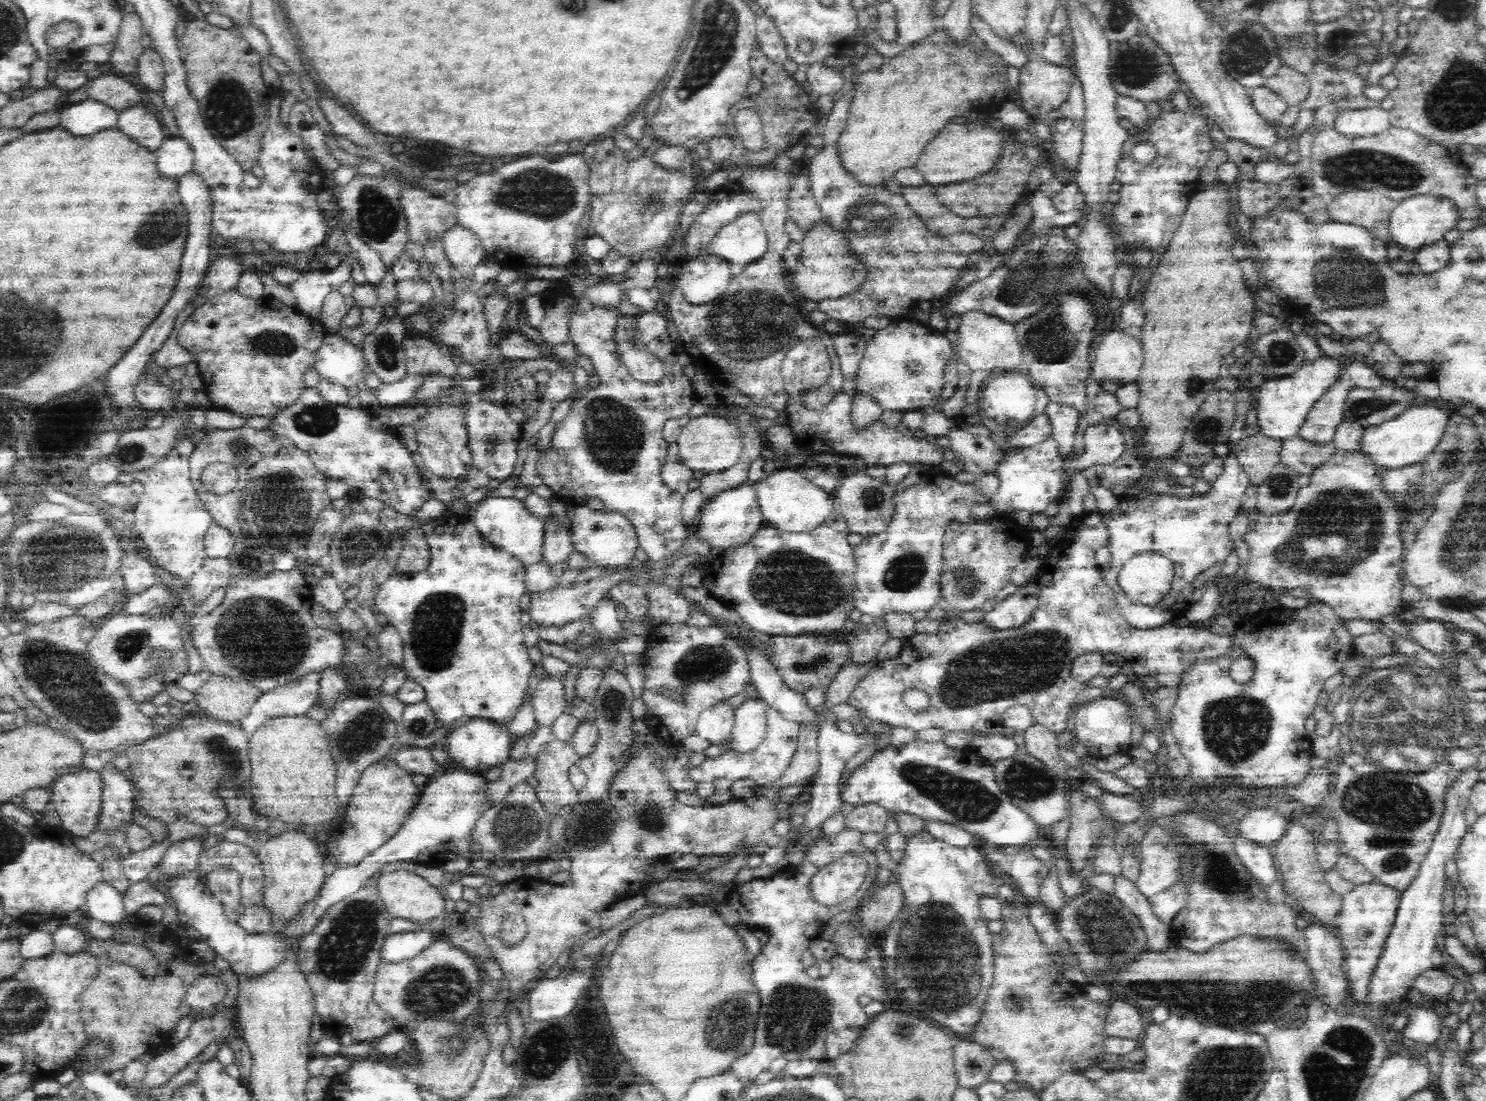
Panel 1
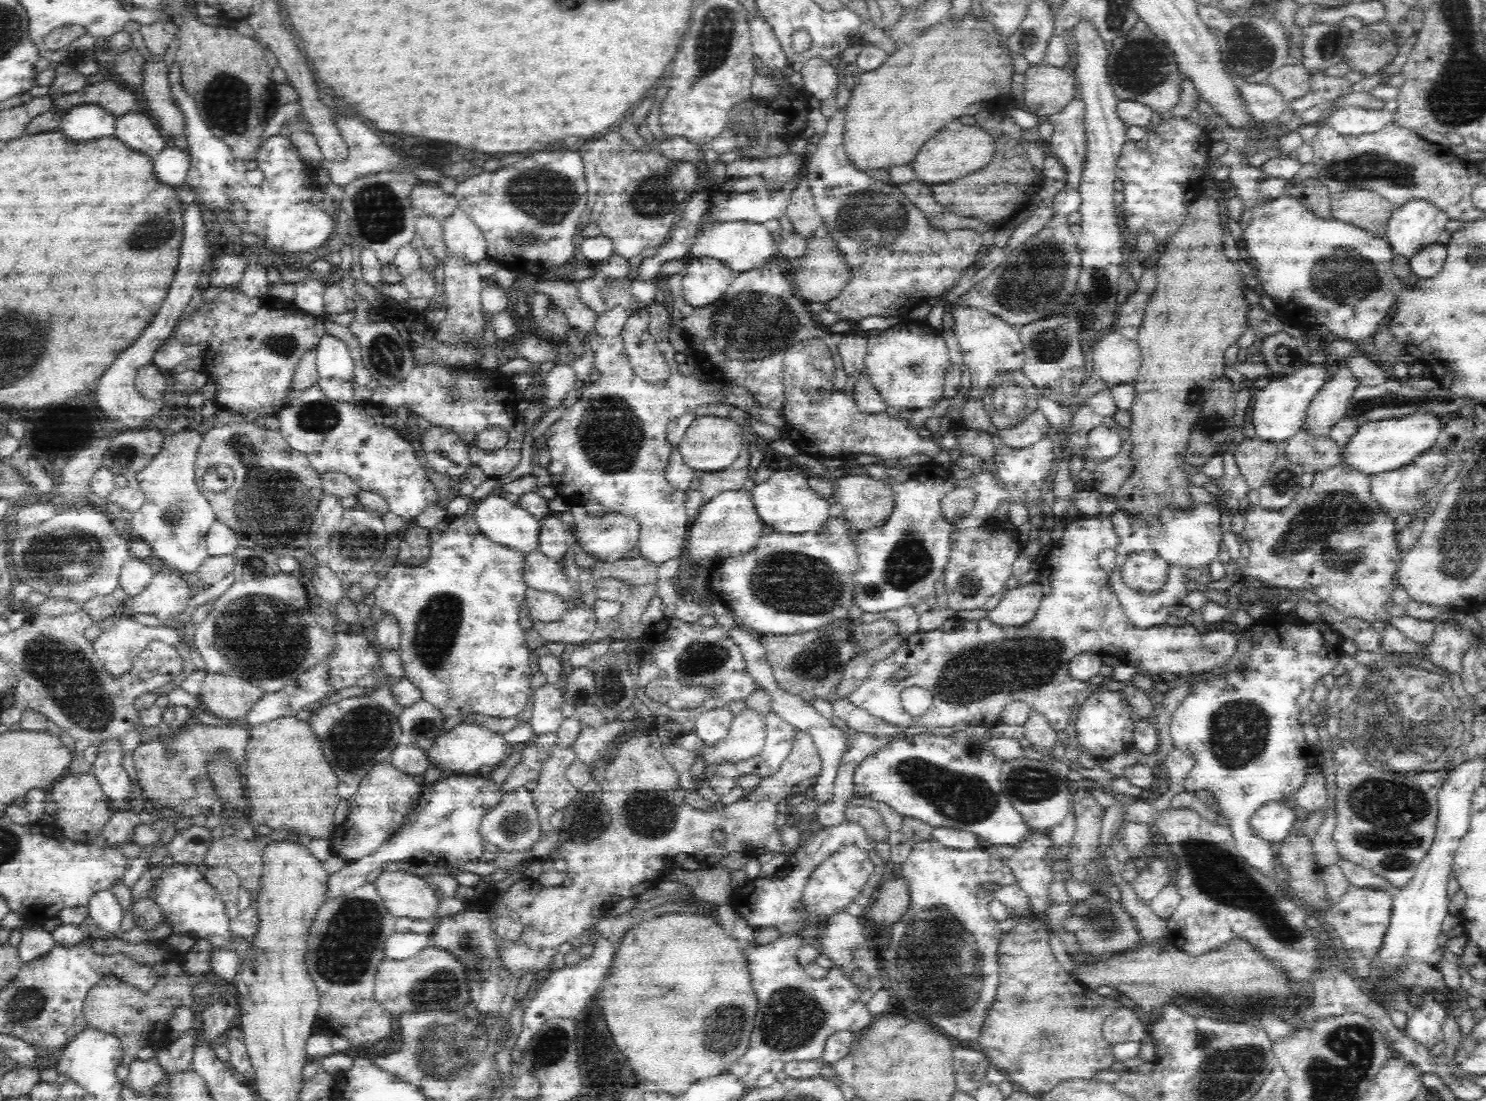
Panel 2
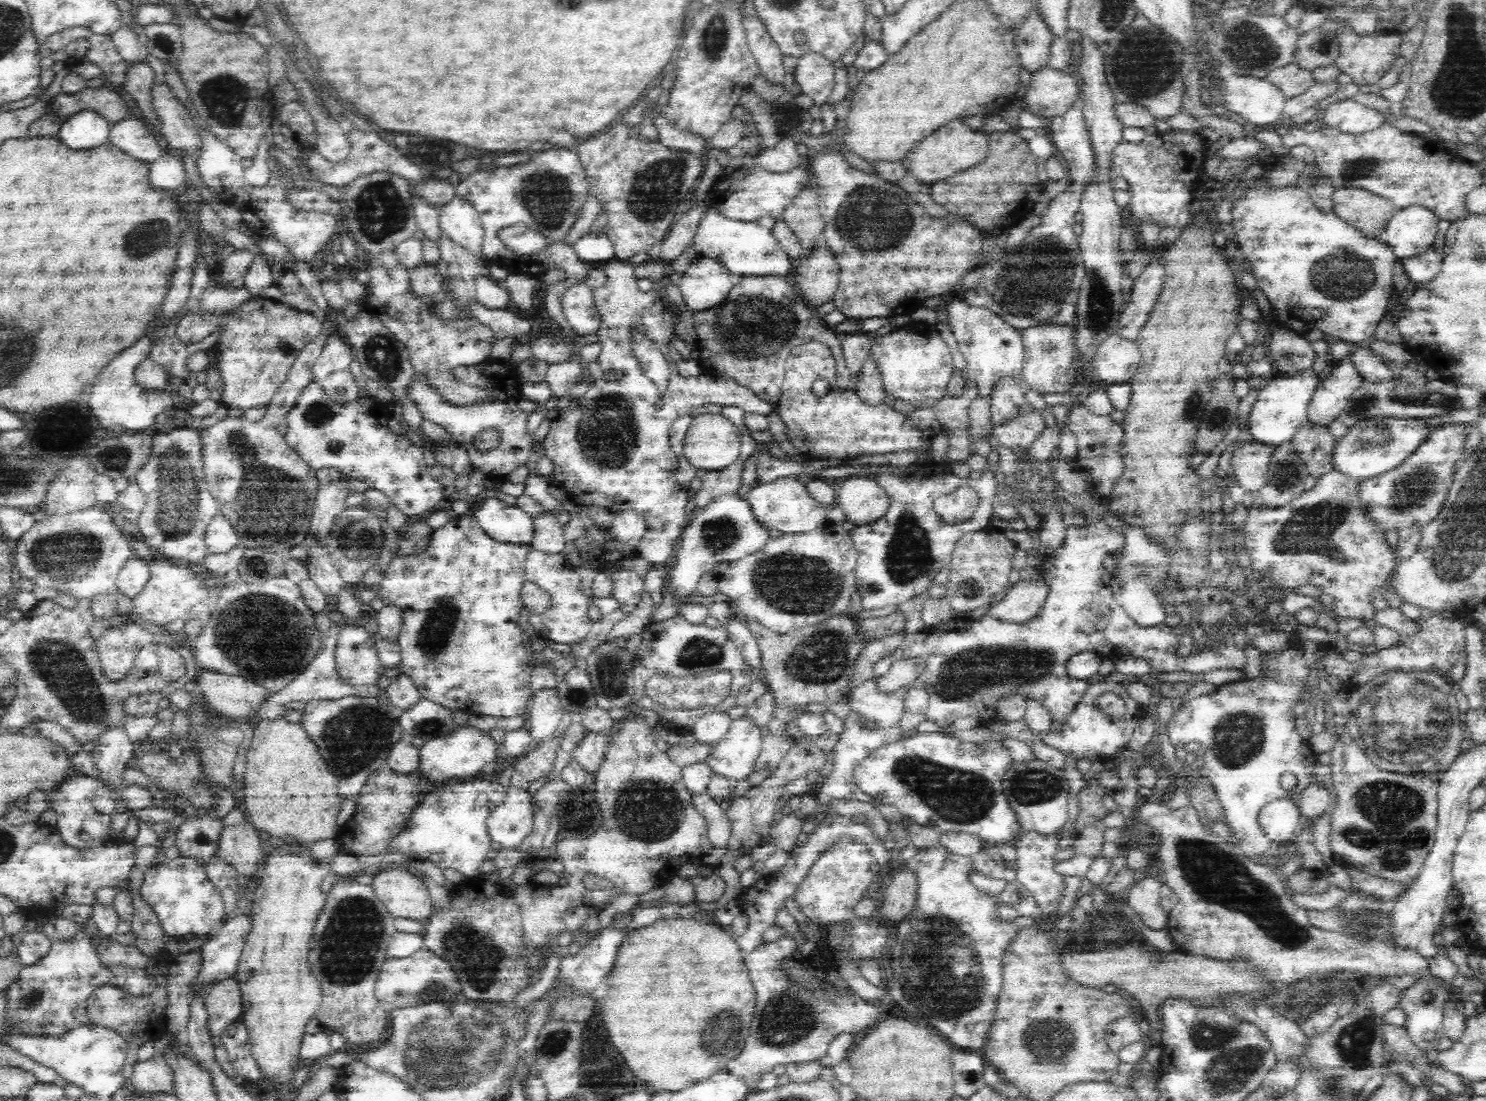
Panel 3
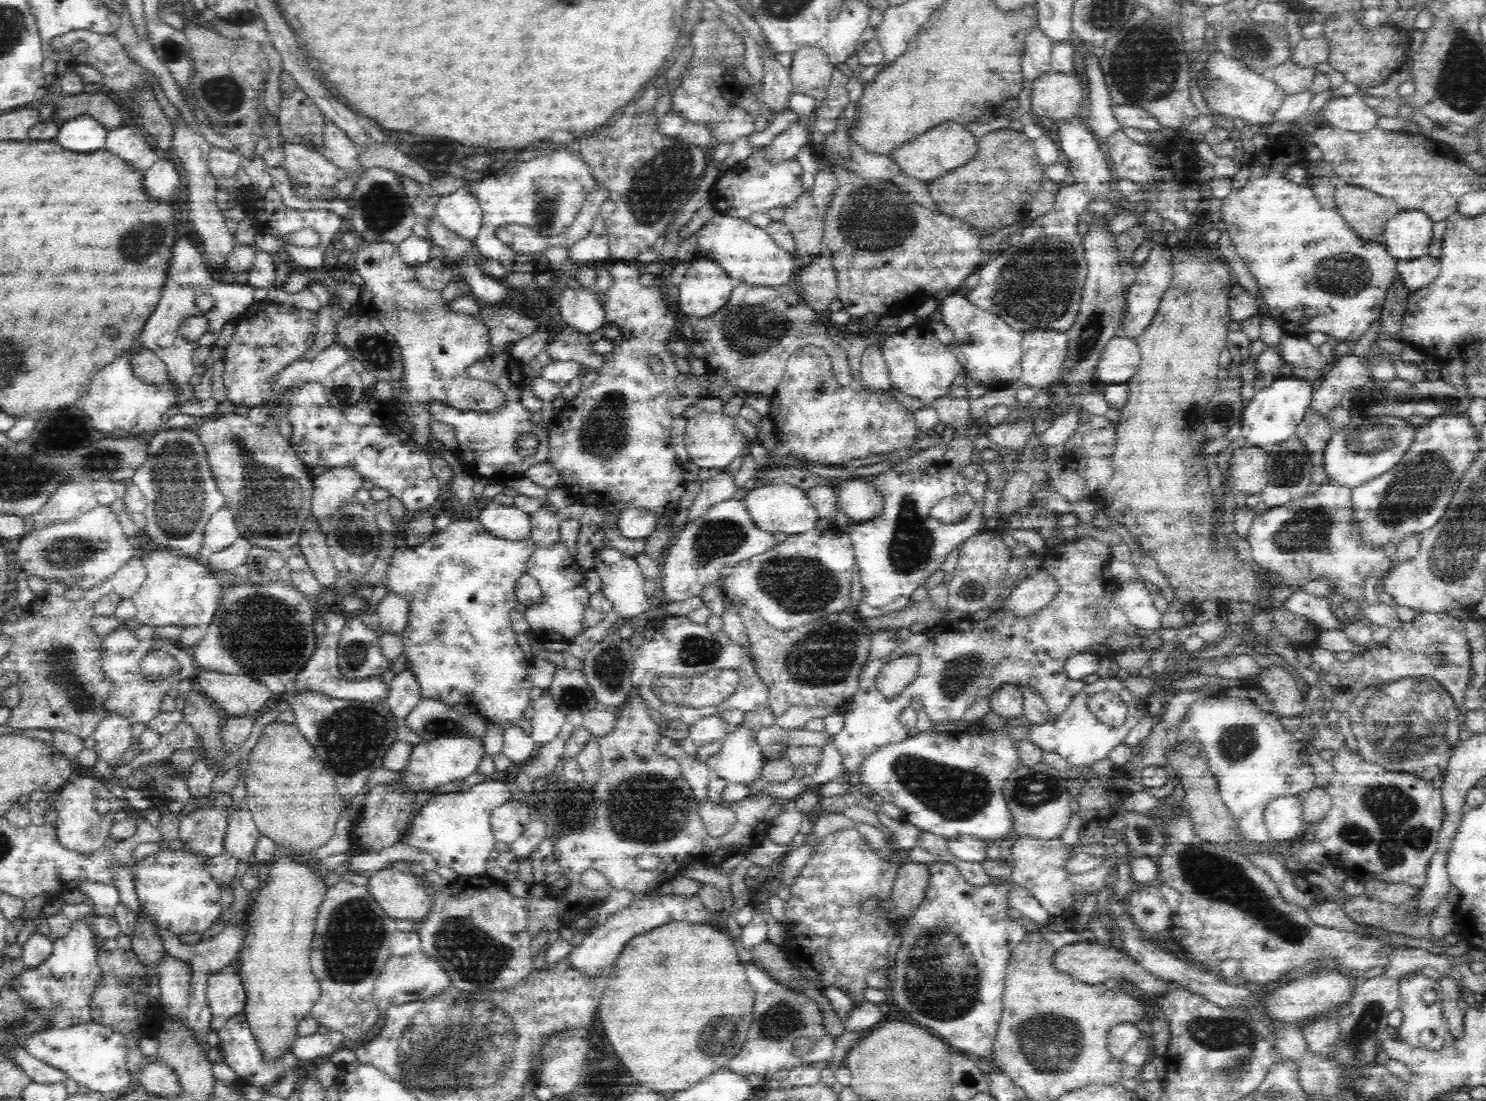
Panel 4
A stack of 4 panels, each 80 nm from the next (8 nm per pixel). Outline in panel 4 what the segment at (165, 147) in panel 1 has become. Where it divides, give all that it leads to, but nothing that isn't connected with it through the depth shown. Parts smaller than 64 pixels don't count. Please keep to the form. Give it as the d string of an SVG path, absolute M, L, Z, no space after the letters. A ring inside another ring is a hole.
M164 157L144 173L146 192L164 202L172 201L177 196L179 185L180 174L177 166Z

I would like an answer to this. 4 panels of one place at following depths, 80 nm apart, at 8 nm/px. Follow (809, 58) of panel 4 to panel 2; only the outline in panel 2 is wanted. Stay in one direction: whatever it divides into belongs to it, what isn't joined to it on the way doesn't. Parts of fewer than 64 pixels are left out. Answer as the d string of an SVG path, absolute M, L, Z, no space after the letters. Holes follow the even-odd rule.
M818 58L808 59L801 70L803 76L803 91L813 103L836 95L840 82L841 70L832 67L828 61Z

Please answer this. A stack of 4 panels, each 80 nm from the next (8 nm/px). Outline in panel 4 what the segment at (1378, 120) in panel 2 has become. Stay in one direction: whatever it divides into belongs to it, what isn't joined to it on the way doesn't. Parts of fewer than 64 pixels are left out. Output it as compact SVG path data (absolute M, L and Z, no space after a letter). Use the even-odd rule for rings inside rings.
M1361 91L1349 97L1328 100L1321 114L1325 124L1352 132L1372 130L1379 119L1376 111L1362 101Z

